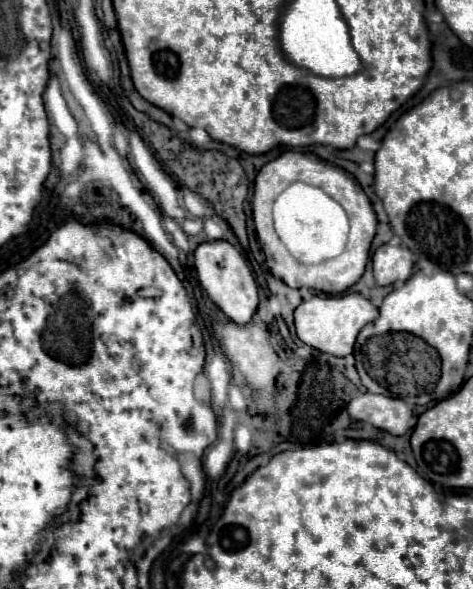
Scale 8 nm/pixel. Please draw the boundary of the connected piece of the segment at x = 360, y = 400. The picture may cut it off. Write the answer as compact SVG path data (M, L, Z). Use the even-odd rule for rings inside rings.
M371 392L355 396L349 402L347 410L355 420L369 422L375 428L381 428L395 436L405 434L409 430L409 420L413 418L411 408L401 402L401 398L389 398Z

